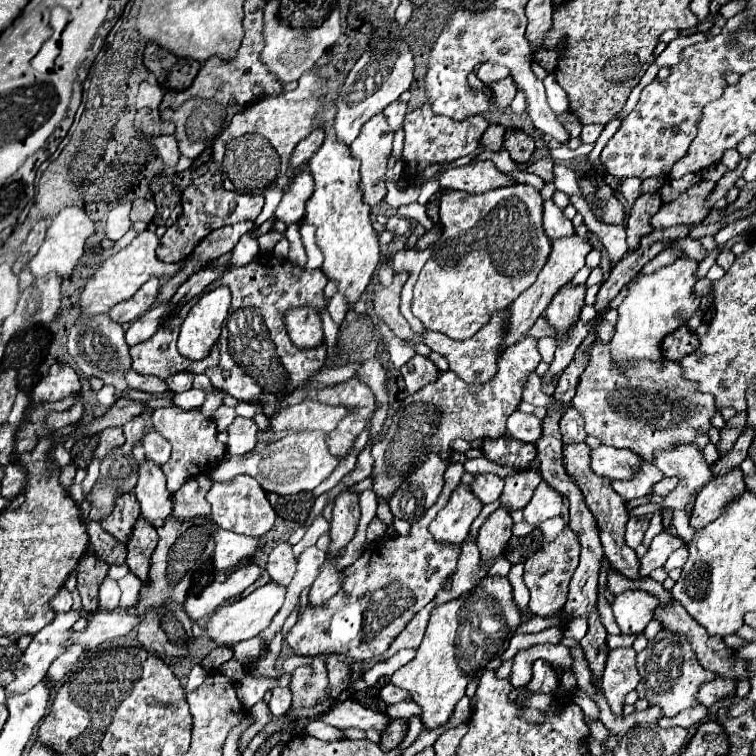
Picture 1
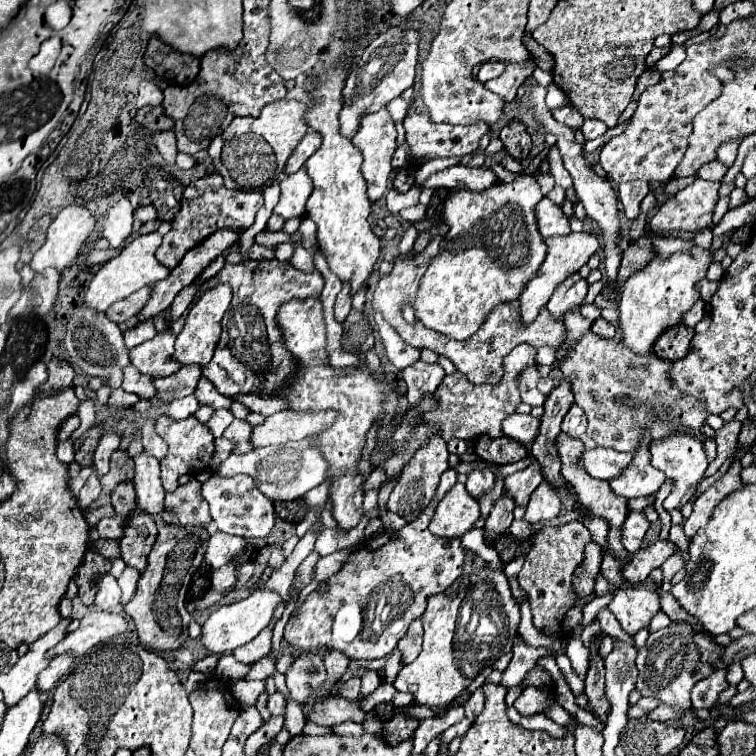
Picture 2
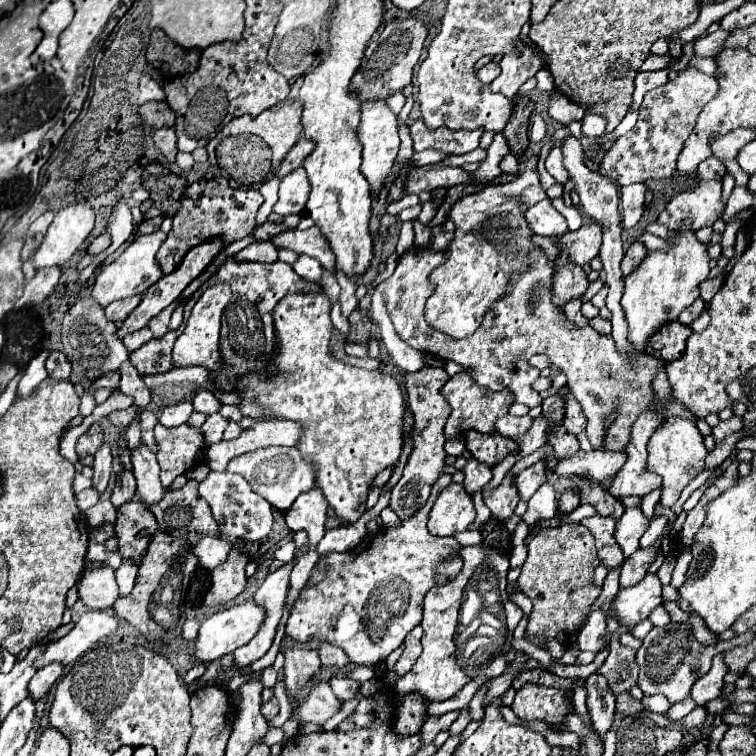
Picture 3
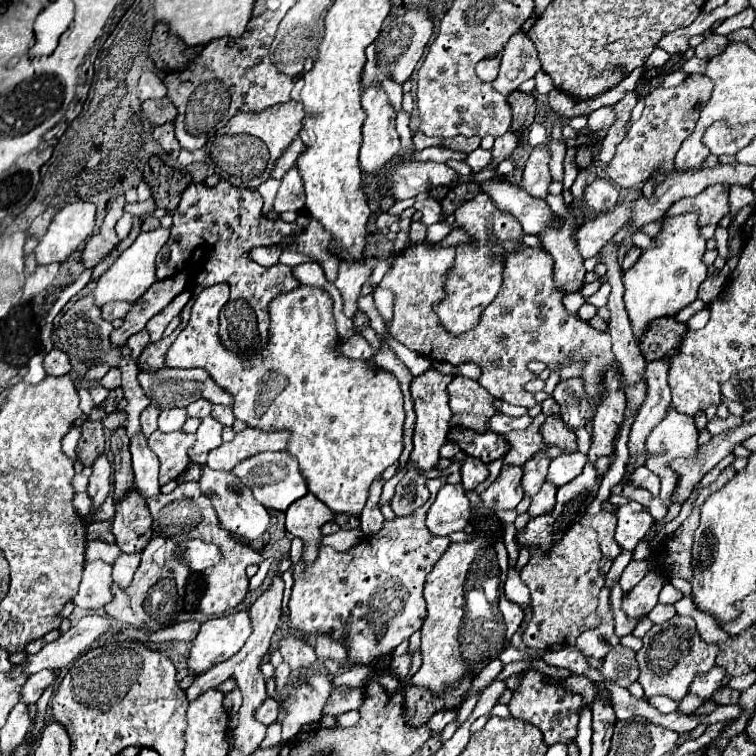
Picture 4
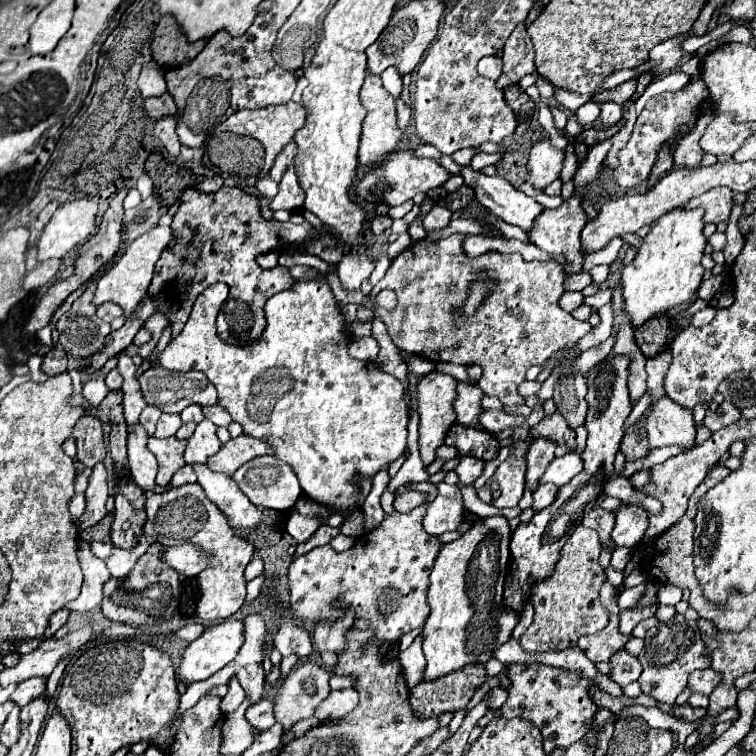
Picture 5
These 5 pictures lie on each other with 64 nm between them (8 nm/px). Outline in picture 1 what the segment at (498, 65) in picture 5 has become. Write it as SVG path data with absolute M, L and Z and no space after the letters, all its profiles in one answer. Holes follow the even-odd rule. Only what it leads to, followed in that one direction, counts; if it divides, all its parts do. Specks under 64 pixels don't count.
M482 64L482 66L478 68L478 72L476 72L476 76L478 76L482 82L486 82L486 84L498 82L498 80L506 78L508 74L510 74L508 68L506 68L506 66L498 66L498 64Z

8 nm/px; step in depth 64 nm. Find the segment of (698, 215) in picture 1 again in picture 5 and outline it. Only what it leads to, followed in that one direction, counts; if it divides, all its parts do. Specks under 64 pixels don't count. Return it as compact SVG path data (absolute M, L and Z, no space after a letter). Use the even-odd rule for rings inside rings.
M720 186L708 190L706 194L692 198L686 206L680 208L704 208L704 222L714 222L717 224L721 221L728 222L731 215L731 208L733 207L733 192L730 188Z

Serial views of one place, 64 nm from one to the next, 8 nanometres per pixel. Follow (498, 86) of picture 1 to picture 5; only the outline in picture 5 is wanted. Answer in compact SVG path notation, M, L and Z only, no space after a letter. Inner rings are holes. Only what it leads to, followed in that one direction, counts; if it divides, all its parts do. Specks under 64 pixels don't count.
M518 24L516 30L510 34L510 38L504 44L502 50L502 74L496 80L496 86L500 90L504 90L506 86L518 84L524 76L534 74L536 72L536 64L534 64L534 46L532 40L526 32L524 24Z

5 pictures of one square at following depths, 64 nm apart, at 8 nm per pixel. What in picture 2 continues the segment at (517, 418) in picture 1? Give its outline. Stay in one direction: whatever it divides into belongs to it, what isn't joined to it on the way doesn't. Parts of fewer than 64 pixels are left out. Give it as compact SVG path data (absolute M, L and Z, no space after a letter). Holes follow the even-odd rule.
M514 412L502 422L504 436L514 438L526 446L530 446L534 442L534 438L538 436L538 428L540 428L540 420L534 418L532 414Z

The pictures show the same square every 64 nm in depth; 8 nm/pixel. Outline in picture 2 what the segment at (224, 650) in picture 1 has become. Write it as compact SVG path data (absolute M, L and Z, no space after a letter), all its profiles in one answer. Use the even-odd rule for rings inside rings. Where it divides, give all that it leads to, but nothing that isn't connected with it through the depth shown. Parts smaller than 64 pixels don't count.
M208 654L206 658L202 658L202 660L194 666L194 670L204 672L204 674L212 674L214 668L216 668L216 664L218 664L218 660L220 660L220 654Z

